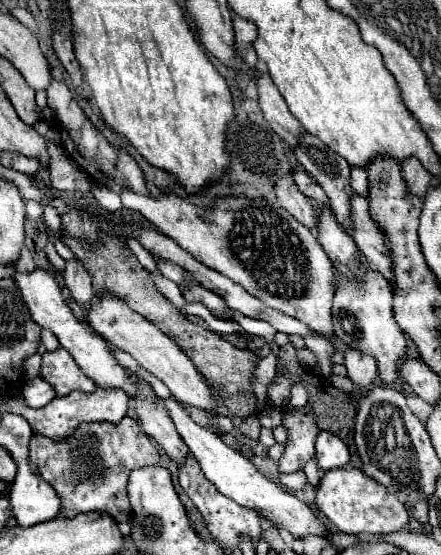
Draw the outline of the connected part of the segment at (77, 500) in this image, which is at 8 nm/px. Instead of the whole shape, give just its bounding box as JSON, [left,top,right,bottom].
[30,416,160,522]

